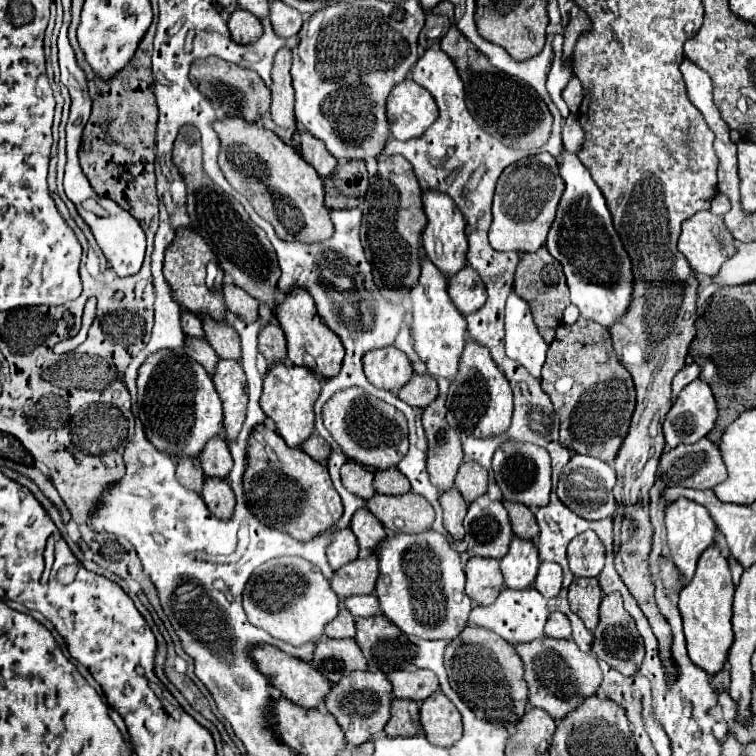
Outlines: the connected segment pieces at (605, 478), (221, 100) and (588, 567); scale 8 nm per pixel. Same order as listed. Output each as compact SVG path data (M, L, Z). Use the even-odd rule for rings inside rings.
M575 454L567 462L567 466L561 470L559 484L557 484L557 496L577 516L581 516L585 520L603 520L603 518L615 516L617 504L615 504L615 498L611 496L613 486L615 486L615 470L609 464L605 464L603 460L593 458L593 456Z
M209 56L203 60L195 60L195 64L191 64L189 70L189 80L205 94L209 96L209 100L225 114L225 116L241 116L247 122L259 122L263 114L269 112L271 106L271 92L269 88L263 84L263 80L259 78L257 72L241 68L237 64L225 62L221 58Z
M593 530L575 536L567 546L569 568L575 576L599 576L605 566L605 548Z

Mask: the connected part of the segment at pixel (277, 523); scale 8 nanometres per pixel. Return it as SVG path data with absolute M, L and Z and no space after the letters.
M257 426L251 432L243 488L251 512L263 520L263 524L287 532L299 542L309 542L329 528L335 528L343 516L343 502L333 488L327 468L301 448L289 448L277 432L265 426Z

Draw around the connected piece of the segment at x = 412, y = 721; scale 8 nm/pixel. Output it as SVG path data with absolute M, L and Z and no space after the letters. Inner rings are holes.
M393 700L391 718L385 726L385 734L393 736L413 736L421 734L419 724L419 704L413 700Z

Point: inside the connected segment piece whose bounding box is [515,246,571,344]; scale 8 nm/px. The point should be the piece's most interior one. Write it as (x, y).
(539, 279)

